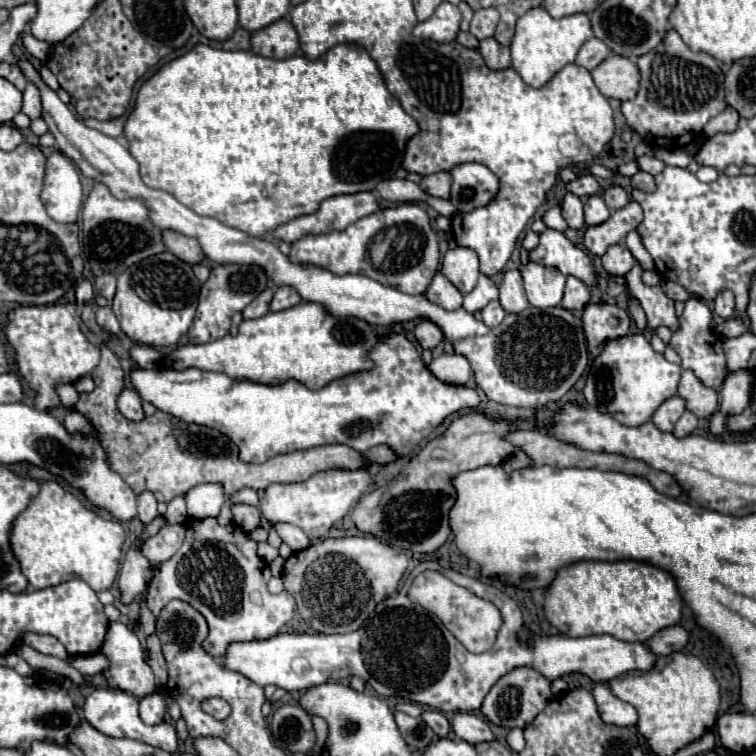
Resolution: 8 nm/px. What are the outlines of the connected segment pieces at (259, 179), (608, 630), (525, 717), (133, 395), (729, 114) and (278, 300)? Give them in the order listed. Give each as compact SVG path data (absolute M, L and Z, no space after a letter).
M356 43L334 45L328 53L324 53L318 59L294 55L294 57L282 59L282 61L256 55L254 51L222 51L222 49L214 49L208 45L196 45L186 55L166 63L156 75L152 75L140 87L134 111L130 113L126 127L124 127L124 133L130 139L130 153L138 161L142 181L148 187L168 191L194 213L200 213L206 217L216 217L218 221L224 221L224 225L232 225L234 229L240 229L252 237L262 237L268 231L276 229L278 225L292 221L294 217L316 213L320 203L328 197L374 191L380 181L398 177L402 171L406 143L418 131L420 131L418 123L402 109L400 101L396 101L396 97L392 97L392 93L388 93L388 87L384 85L384 77L378 69L376 61L372 61L368 51Z
M578 561L558 571L552 587L546 591L546 617L548 621L568 637L588 637L588 635L612 635L622 641L648 641L658 631L680 623L684 601L676 587L674 577L654 565L640 561Z
M516 667L494 683L494 687L490 689L490 693L482 703L482 713L496 725L502 725L508 729L512 727L524 729L548 705L550 699L552 699L550 681L542 673L538 673L532 667Z
M122 389L118 399L116 399L118 411L132 421L140 421L144 419L144 411L142 411L142 399L134 389Z
M726 107L726 109L724 109L720 115L712 117L712 119L708 121L708 125L704 125L704 135L706 135L706 137L712 137L712 135L722 133L722 131L732 133L732 131L736 129L738 121L740 121L740 117L738 117L736 109Z
M282 285L274 293L274 299L270 303L270 311L282 311L282 309L294 307L298 303L302 303L302 297L296 293L296 289L292 289L288 285Z

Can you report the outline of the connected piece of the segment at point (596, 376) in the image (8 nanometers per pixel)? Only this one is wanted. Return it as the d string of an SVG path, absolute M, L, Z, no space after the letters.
M642 333L612 339L604 345L604 351L592 361L584 397L590 407L600 413L610 415L628 427L640 427L648 423L654 411L670 397L676 395L682 367L678 363L668 363L664 355L656 353Z

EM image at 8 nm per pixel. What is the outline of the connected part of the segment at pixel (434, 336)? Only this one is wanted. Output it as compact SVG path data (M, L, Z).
M424 319L424 321L420 321L420 323L416 325L414 335L416 335L416 341L422 345L422 349L434 349L434 347L444 339L440 327L434 325L434 323L428 321L428 319Z

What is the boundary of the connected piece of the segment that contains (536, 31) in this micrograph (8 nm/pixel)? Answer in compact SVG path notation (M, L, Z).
M542 7L530 9L516 23L516 33L510 45L512 67L530 87L544 87L564 65L574 63L578 49L590 37L592 37L592 23L584 13L554 19Z

